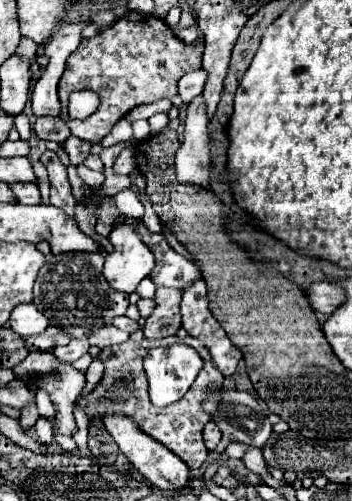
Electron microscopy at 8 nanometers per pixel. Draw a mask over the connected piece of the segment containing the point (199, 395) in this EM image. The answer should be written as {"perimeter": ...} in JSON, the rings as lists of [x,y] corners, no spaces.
{"perimeter":[[[185,337],[183,339],[187,345],[191,345],[199,355],[201,359],[205,361],[201,373],[197,375],[195,383],[191,385],[191,389],[185,393],[183,399],[175,401],[173,405],[169,407],[155,407],[151,401],[149,401],[149,395],[147,395],[147,377],[145,377],[145,371],[143,371],[143,357],[147,355],[147,349],[151,347],[147,343],[147,339],[143,339],[141,343],[135,343],[135,341],[125,341],[121,345],[111,345],[111,347],[105,347],[101,349],[99,357],[105,365],[105,375],[103,379],[95,385],[95,389],[87,395],[81,395],[73,405],[75,409],[83,409],[91,421],[93,427],[97,427],[97,431],[93,433],[93,437],[97,441],[105,441],[109,439],[109,433],[105,431],[103,427],[103,417],[107,413],[121,413],[121,415],[127,415],[133,419],[133,423],[143,431],[147,433],[149,437],[153,437],[155,441],[159,441],[161,445],[165,445],[169,451],[173,451],[177,457],[181,457],[189,469],[199,469],[205,461],[207,461],[207,447],[203,443],[203,427],[205,423],[211,421],[209,413],[205,413],[203,409],[203,401],[209,397],[209,391],[219,391],[223,387],[223,375],[217,371],[217,367],[211,363],[211,355],[209,351],[205,349],[205,345],[201,341],[197,341],[195,337]]]}

